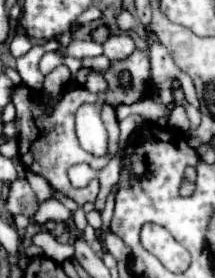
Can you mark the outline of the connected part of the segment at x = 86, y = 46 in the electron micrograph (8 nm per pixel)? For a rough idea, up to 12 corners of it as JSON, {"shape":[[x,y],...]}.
{"shape":[[72,40],[66,56],[86,58],[102,54],[102,46],[90,40]]}

